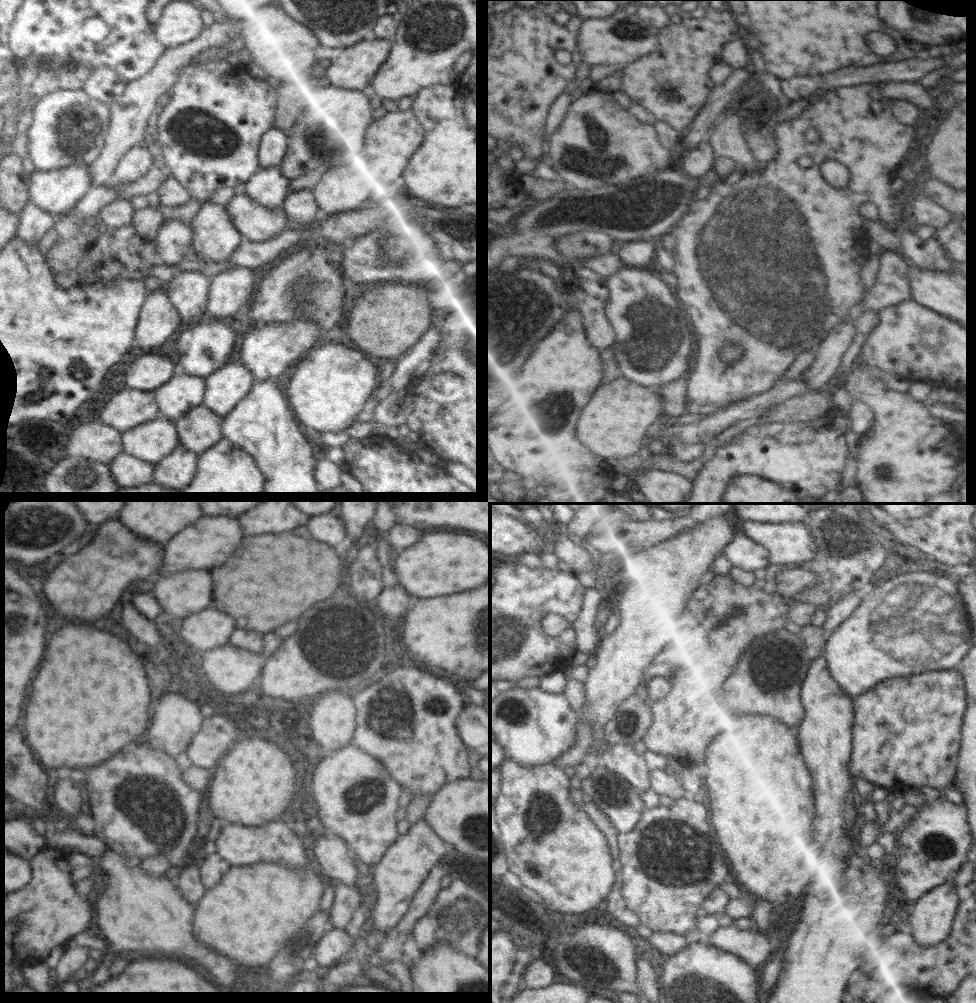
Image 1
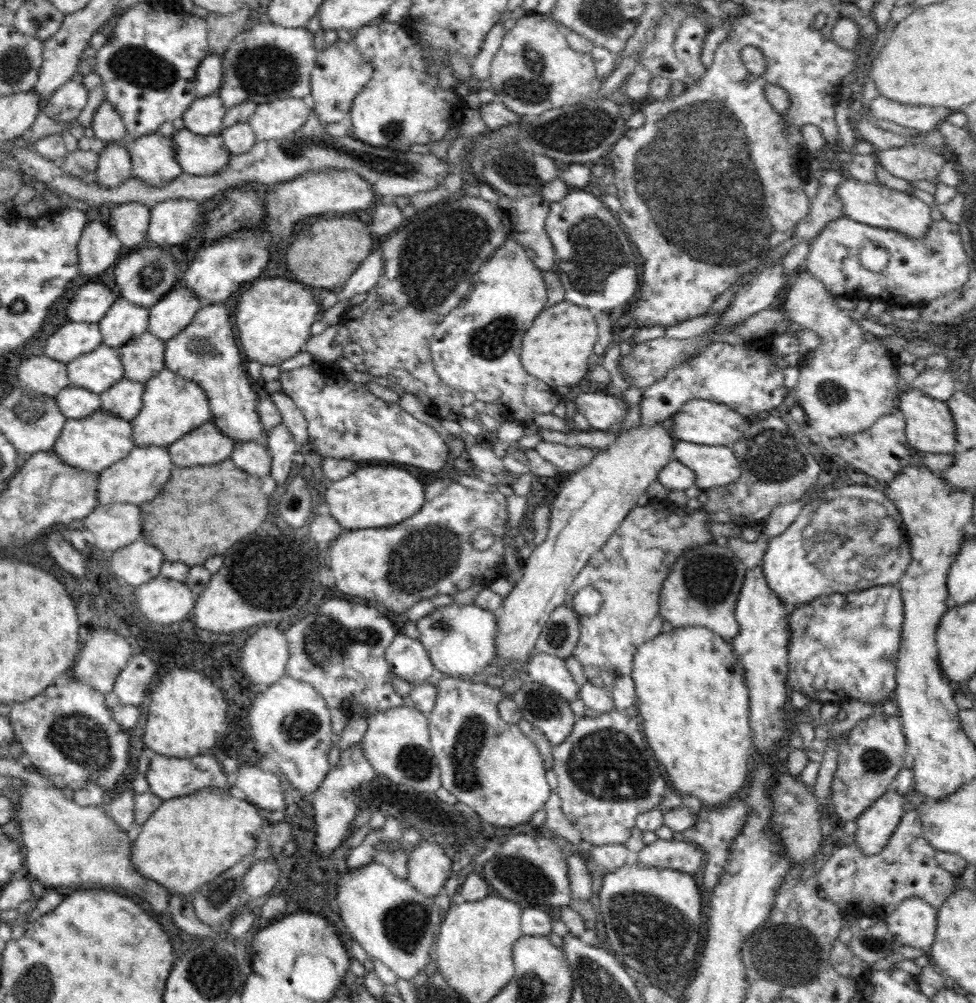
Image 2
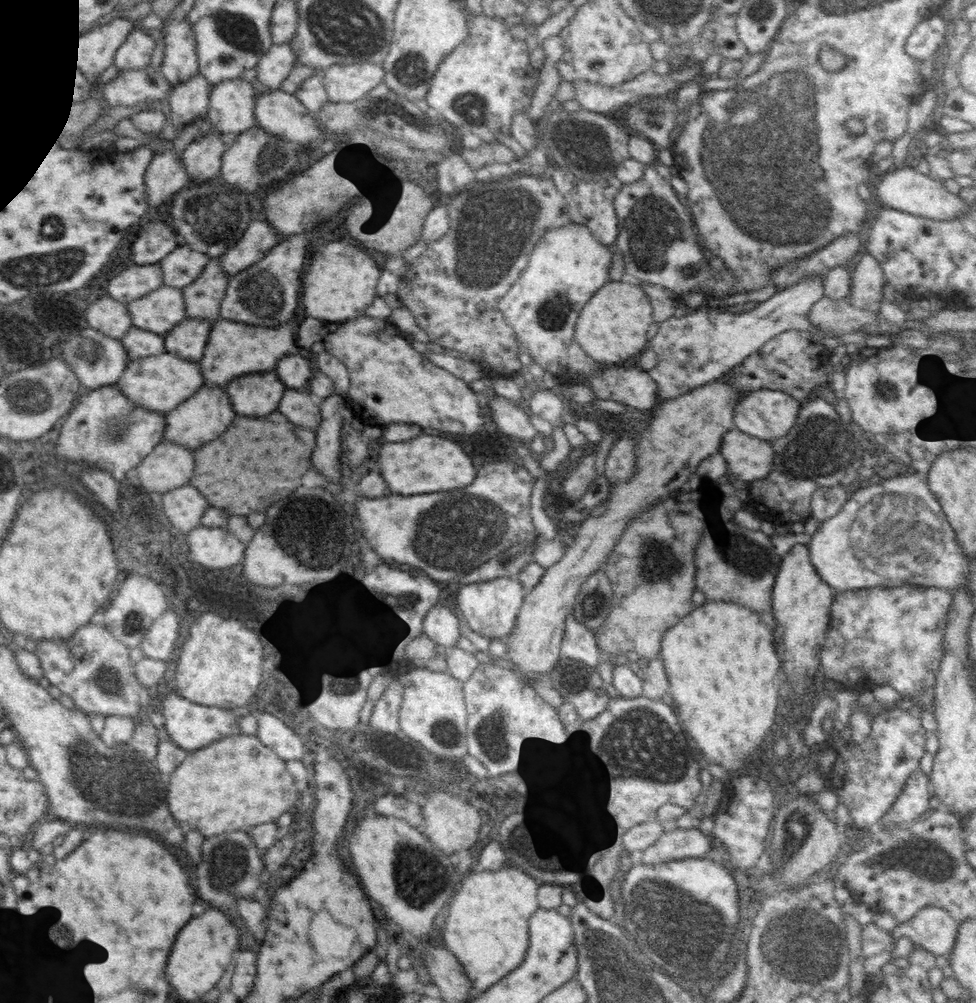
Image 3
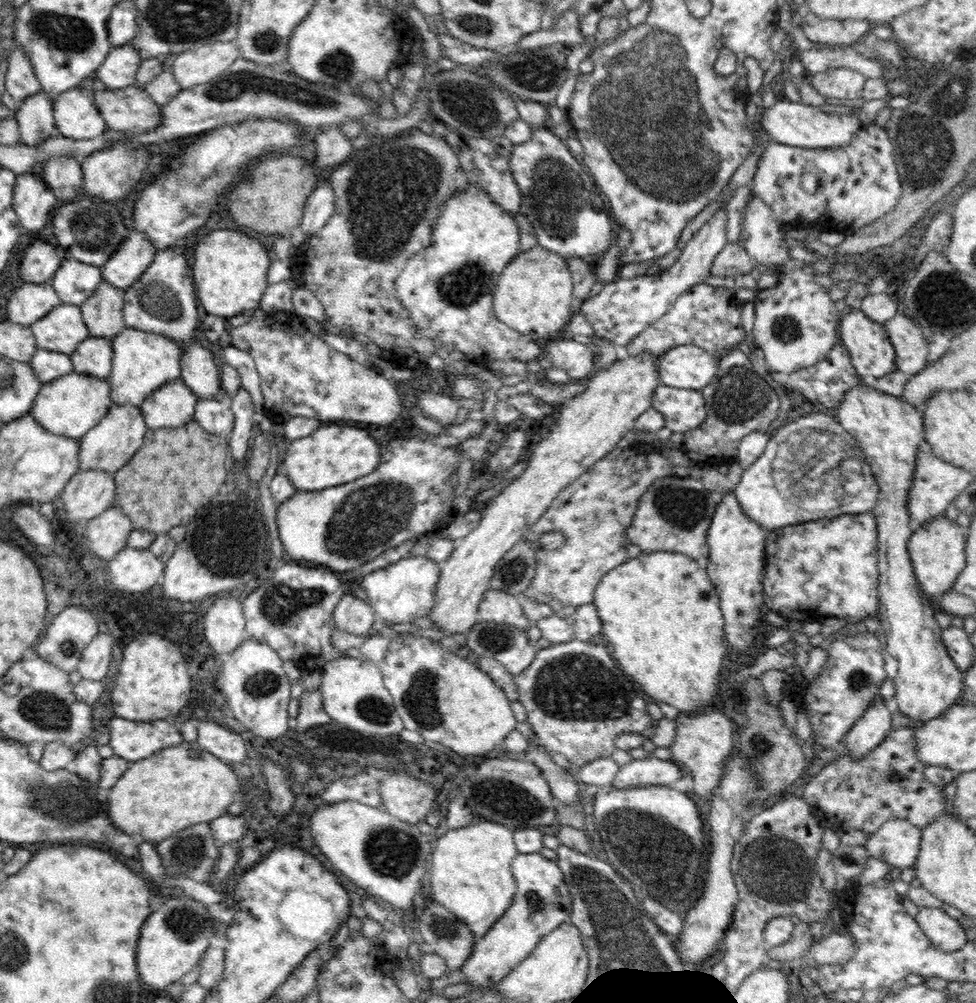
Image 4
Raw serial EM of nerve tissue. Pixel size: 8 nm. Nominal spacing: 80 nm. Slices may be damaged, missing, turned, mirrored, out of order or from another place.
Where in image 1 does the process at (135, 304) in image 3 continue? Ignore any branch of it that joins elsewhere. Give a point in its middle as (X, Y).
(152, 442)

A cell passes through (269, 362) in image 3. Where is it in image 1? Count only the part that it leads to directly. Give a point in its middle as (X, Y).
(227, 476)

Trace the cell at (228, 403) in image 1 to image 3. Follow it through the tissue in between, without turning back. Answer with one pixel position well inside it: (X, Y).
(258, 239)

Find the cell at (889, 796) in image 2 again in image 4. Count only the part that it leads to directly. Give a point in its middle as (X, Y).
(866, 736)

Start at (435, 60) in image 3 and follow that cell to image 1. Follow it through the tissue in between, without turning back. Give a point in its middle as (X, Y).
(392, 141)

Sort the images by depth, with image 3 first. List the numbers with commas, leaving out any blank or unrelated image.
3, 4, 2, 1

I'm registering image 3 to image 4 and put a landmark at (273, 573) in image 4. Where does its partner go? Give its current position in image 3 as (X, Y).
(361, 571)

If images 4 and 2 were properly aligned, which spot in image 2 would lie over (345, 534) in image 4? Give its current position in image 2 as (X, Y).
(399, 574)

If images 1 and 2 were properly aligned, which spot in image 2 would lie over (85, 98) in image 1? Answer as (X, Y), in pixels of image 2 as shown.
(19, 35)

